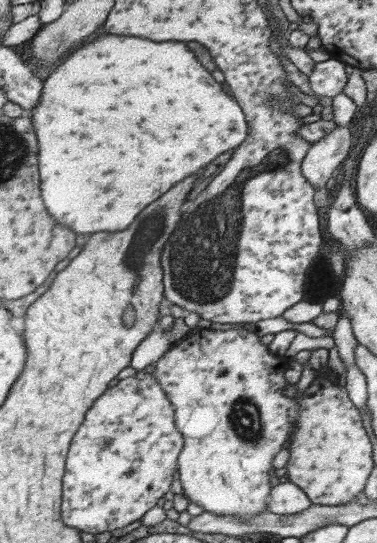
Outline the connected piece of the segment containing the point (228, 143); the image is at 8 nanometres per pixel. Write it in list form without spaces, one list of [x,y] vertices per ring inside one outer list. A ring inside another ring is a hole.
[[[105,34],[79,46],[43,80],[37,105],[26,113],[33,119],[32,124],[39,139],[41,191],[43,191],[45,207],[49,209],[49,213],[55,217],[57,223],[67,226],[76,235],[82,234],[88,237],[93,233],[124,231],[159,195],[169,191],[175,183],[189,177],[197,169],[211,163],[221,153],[237,148],[248,134],[248,123],[242,107],[221,89],[221,85],[209,75],[205,67],[201,67],[201,63],[183,43],[171,43],[171,41],[155,43],[141,37],[117,37],[115,34]]]

